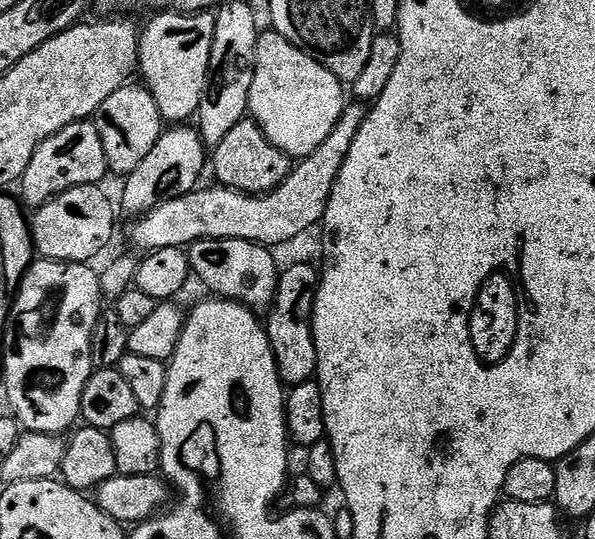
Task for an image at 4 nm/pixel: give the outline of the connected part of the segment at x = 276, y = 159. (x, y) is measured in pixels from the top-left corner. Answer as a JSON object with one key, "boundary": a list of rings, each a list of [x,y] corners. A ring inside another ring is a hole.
{"boundary":[[[253,118],[242,120],[219,144],[212,148],[212,172],[219,185],[231,188],[237,192],[244,192],[248,196],[265,196],[274,188],[279,188],[288,178],[292,167],[291,157],[286,156],[262,133],[262,128]]]}

